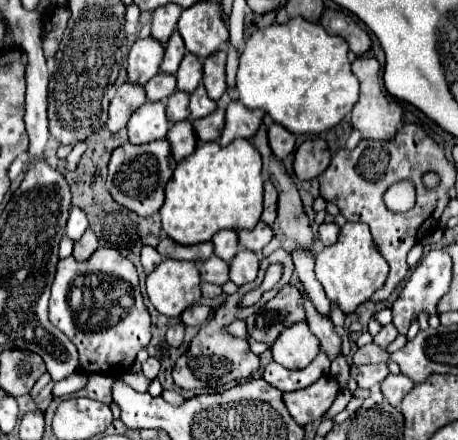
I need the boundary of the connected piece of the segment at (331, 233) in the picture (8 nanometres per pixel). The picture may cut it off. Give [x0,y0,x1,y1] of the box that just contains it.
[318,223,338,245]

